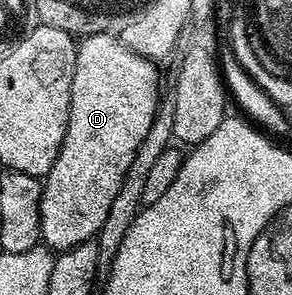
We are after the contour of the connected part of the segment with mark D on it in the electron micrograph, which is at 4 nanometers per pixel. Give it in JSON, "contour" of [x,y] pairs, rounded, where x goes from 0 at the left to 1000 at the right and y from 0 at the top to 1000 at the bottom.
{"contour":[[[370,108],[295,122],[264,149],[229,454],[188,536],[188,563],[175,563],[140,631],[140,810],[154,837],[185,858],[226,854],[243,834],[322,810],[363,749],[380,685],[404,658],[425,593],[445,573],[466,512],[534,393],[555,322],[551,285],[538,275],[538,231],[527,207],[462,183],[414,132]]]}

